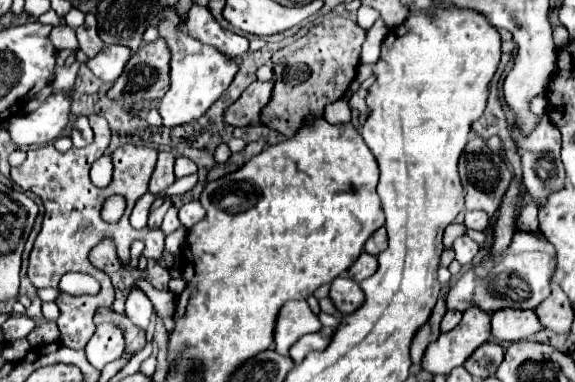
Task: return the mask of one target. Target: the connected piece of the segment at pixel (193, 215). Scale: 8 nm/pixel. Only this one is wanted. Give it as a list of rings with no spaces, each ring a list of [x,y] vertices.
[[[192,200],[192,202],[186,202],[182,208],[180,208],[180,222],[190,228],[194,226],[196,222],[200,222],[204,218],[206,210],[202,208],[202,204],[198,200]]]

